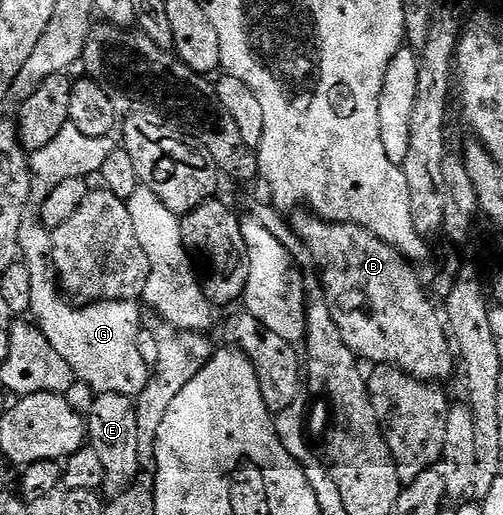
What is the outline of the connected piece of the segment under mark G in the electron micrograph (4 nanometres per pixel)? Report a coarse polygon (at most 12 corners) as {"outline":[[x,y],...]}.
{"outline":[[23,219],[33,323],[95,394],[138,397],[151,365],[133,300],[60,291],[52,232]]}

